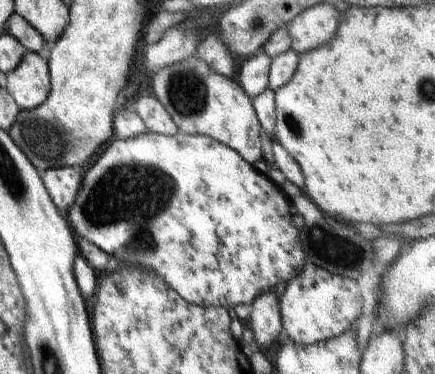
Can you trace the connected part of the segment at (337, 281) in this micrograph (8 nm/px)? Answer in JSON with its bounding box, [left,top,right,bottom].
[279,261,362,345]

